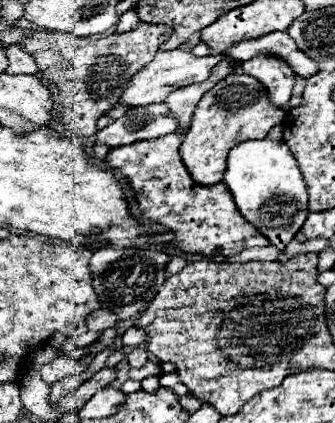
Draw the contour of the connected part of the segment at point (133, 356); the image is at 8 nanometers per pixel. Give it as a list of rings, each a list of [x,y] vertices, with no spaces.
[[[135,347],[127,353],[127,361],[133,369],[139,369],[143,367],[147,361],[149,361],[149,355],[147,355],[147,349],[145,347]]]

